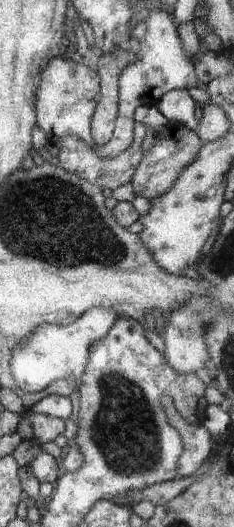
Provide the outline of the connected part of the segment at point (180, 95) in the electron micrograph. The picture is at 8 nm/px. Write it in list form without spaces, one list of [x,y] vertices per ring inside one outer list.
[[[184,89],[171,90],[163,94],[155,106],[169,121],[184,124],[194,131],[199,123],[196,119],[196,106],[194,103],[195,100]]]

